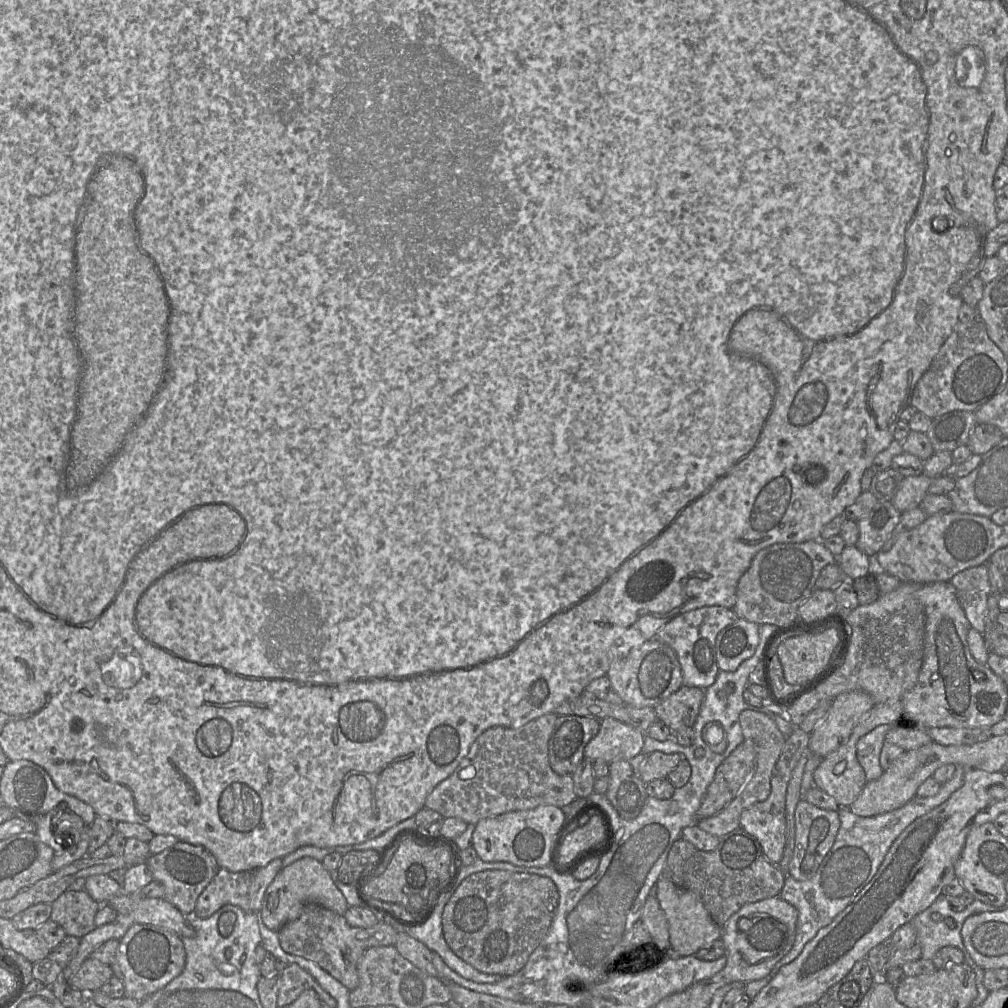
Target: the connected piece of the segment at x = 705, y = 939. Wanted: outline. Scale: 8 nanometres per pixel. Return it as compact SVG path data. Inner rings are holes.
M660 876L657 885L657 899L663 910L669 930L670 953L676 956L695 955L702 948L708 948L722 936L722 926L710 916L701 900L692 892L679 888L668 877Z

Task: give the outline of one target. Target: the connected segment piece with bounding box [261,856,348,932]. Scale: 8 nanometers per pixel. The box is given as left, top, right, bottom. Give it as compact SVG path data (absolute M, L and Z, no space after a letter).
M303 857L292 864L283 867L266 889L262 906L261 917L270 930L279 930L288 922L297 919L306 904L315 903L344 916L348 904L333 882L330 872L323 863L312 857Z

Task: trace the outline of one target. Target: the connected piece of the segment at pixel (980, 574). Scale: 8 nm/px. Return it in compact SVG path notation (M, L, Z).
M987 565L962 570L952 577L950 583L956 590L970 626L983 634L990 592Z

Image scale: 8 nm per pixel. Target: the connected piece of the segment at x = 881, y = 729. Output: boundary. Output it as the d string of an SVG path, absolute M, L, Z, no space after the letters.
M900 718L893 724L883 724L861 737L857 743L857 759L862 766L868 782L880 778L884 770L880 764L880 754L886 734L893 727L901 728Z

